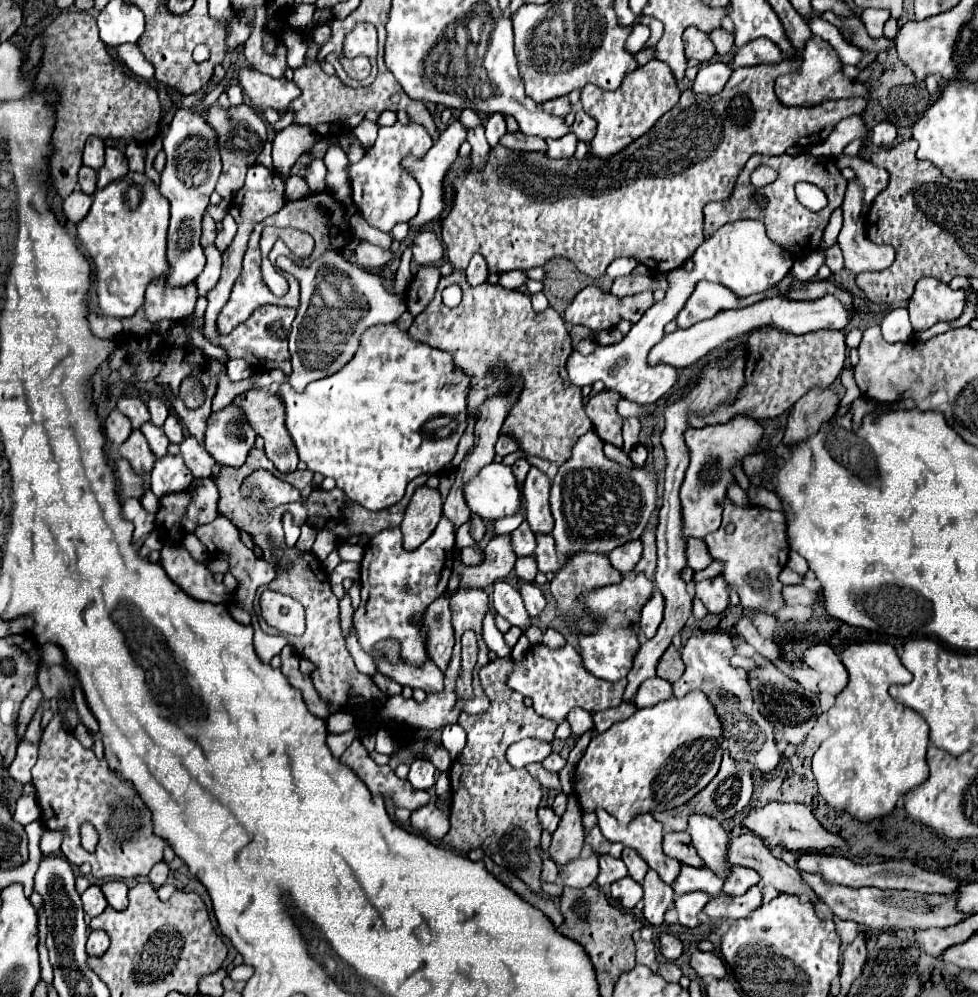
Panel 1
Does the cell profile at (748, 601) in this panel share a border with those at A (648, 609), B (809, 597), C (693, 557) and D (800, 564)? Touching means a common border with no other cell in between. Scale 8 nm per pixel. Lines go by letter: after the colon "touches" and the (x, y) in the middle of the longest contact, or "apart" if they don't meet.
A: apart
B: touches (783, 596)
C: touches (708, 549)
D: touches (788, 558)

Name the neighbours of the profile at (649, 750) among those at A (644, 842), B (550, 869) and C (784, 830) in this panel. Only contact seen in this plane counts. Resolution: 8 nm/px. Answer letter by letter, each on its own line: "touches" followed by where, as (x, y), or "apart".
A: touches (617, 820)
B: apart
C: apart

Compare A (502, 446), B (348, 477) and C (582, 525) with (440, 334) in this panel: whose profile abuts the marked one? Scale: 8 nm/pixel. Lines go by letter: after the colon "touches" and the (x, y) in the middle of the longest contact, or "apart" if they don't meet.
A: touches (512, 438)
B: touches (467, 392)
C: touches (574, 443)

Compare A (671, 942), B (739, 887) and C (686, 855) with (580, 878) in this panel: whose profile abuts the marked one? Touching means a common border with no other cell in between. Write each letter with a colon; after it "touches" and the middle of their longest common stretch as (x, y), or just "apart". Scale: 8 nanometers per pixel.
A: apart
B: apart
C: apart

